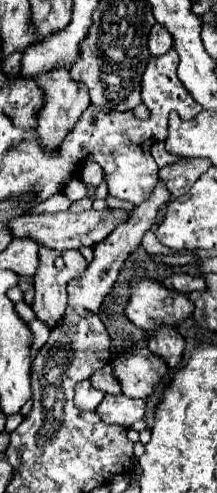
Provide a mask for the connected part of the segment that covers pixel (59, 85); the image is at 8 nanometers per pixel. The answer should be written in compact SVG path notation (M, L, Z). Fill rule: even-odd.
M54 68L54 70L46 72L46 74L36 74L34 80L46 90L46 106L44 106L42 114L40 114L38 136L40 136L40 142L46 148L56 148L62 142L62 138L74 128L80 114L90 106L88 90L86 90L86 86L82 86L82 82L76 82L76 80L70 78L68 68Z

